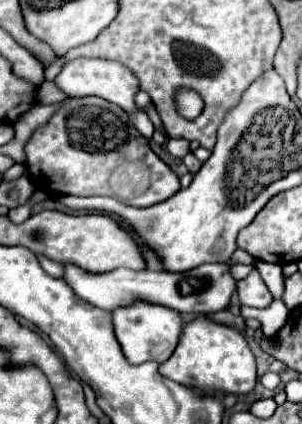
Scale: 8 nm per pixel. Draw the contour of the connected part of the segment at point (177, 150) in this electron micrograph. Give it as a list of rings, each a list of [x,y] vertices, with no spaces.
[[[170,138],[167,143],[167,150],[175,157],[183,158],[190,152],[189,141],[185,139]]]

